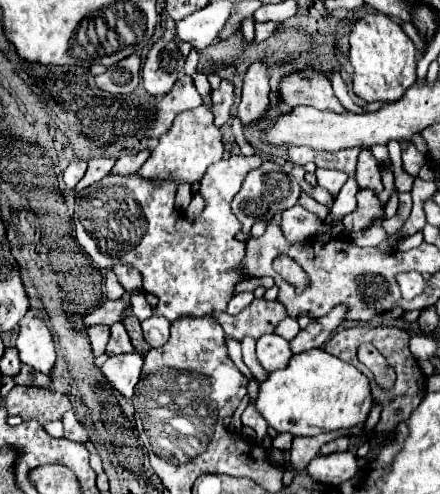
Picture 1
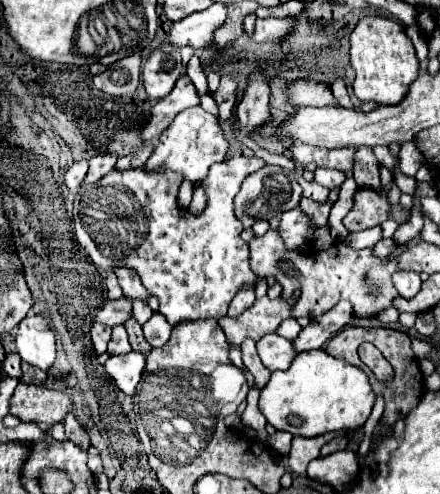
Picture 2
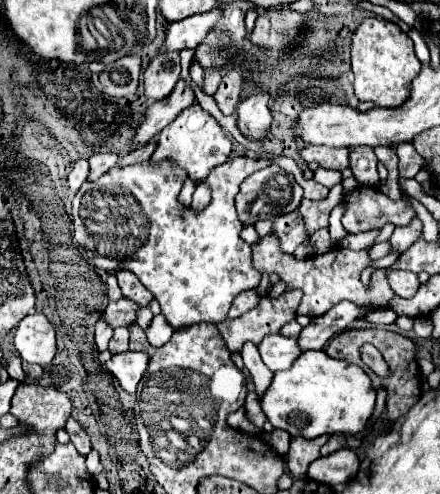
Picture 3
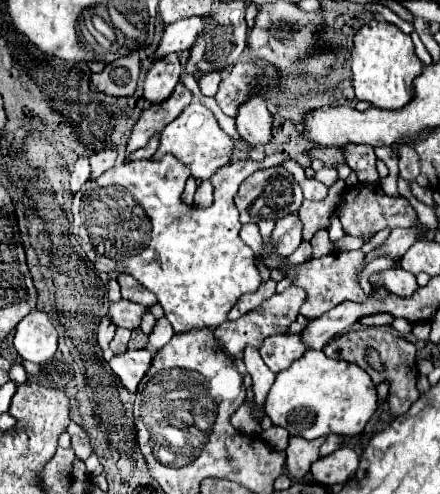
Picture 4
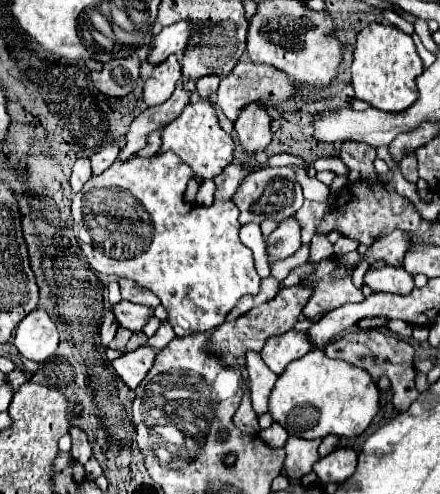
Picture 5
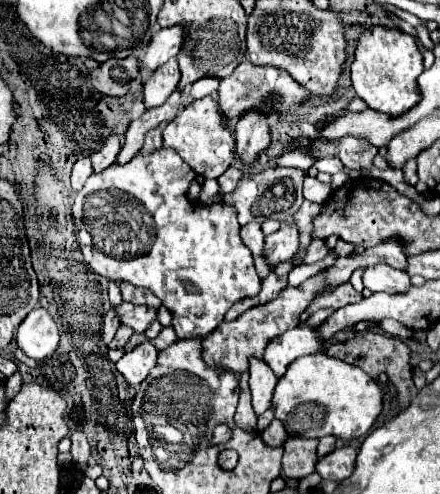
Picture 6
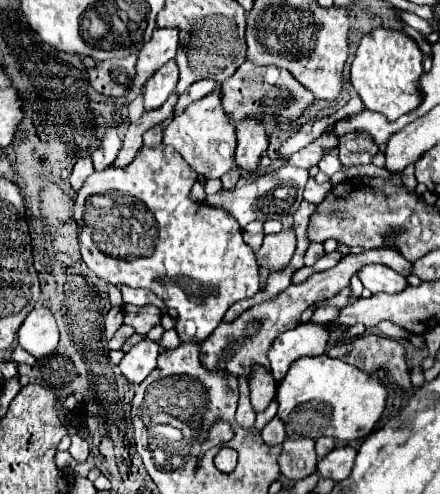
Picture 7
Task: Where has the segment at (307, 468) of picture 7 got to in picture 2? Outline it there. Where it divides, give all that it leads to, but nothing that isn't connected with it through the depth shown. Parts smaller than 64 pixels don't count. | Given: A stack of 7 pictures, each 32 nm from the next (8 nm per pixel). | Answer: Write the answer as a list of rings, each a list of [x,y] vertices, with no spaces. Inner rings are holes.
[[[330,432],[330,434],[324,434],[324,436],[316,436],[312,440],[308,438],[302,438],[302,436],[296,436],[292,438],[292,448],[290,448],[290,454],[288,454],[288,466],[292,470],[294,476],[304,476],[306,474],[306,466],[320,456],[320,448],[330,442],[332,438],[336,436],[336,432]]]

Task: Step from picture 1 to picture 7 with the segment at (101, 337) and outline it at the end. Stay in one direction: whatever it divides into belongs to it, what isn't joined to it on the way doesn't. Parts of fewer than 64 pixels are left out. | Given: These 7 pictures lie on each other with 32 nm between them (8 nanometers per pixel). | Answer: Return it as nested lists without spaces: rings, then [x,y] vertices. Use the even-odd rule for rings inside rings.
[[[124,304],[122,306],[116,306],[116,308],[110,308],[110,312],[106,314],[104,318],[104,334],[106,334],[106,340],[110,340],[114,336],[114,332],[122,326],[122,310],[124,310]]]

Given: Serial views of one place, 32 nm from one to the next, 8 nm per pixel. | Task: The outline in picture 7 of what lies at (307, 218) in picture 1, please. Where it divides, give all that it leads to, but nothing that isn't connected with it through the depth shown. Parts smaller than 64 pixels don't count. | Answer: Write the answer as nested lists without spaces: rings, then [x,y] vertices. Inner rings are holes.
[[[292,230],[264,236],[264,242],[256,252],[260,264],[260,288],[264,288],[264,280],[272,272],[278,272],[290,264],[294,250],[296,250],[296,238]]]

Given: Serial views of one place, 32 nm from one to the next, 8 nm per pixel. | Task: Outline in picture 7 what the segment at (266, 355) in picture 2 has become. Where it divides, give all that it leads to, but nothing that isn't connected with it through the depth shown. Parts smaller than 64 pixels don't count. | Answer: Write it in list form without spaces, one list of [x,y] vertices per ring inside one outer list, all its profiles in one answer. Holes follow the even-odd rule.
[[[306,322],[280,334],[268,352],[274,380],[276,382],[284,380],[294,360],[324,354],[328,338],[330,338],[330,322]]]

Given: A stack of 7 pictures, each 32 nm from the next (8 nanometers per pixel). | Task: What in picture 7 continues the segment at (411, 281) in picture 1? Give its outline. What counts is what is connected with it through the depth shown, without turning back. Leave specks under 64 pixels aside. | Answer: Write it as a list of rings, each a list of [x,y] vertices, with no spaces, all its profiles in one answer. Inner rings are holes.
[[[368,264],[364,268],[360,268],[356,272],[356,276],[362,280],[364,288],[368,288],[370,292],[402,292],[406,288],[406,276],[394,272],[388,266],[382,264]]]

